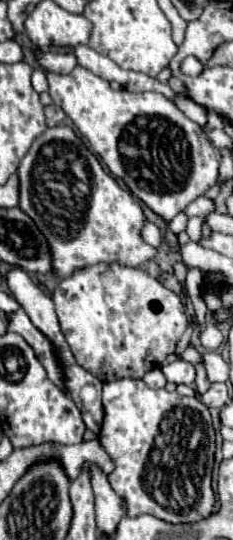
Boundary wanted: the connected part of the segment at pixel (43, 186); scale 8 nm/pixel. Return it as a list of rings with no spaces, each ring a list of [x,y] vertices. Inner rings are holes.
[[[66,125],[46,129],[28,149],[18,167],[20,175],[20,209],[38,225],[48,237],[52,247],[52,265],[58,277],[68,277],[74,271],[98,265],[98,263],[120,263],[126,267],[138,267],[152,259],[156,249],[142,241],[140,229],[146,223],[144,213],[134,195],[122,189],[98,163],[98,159],[86,149],[82,139]]]

